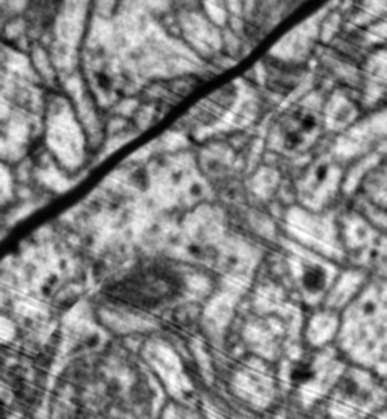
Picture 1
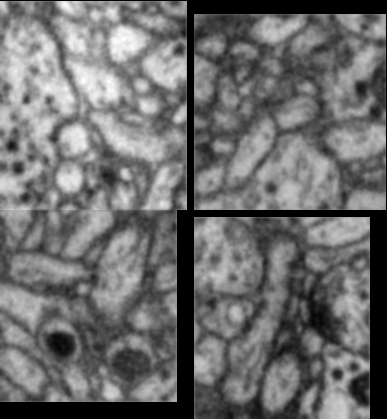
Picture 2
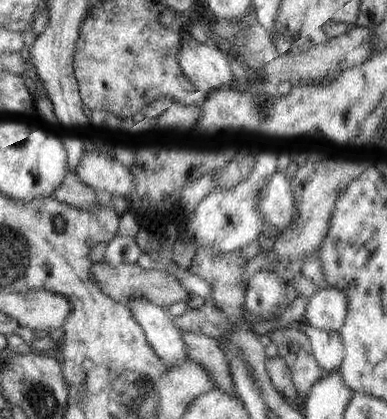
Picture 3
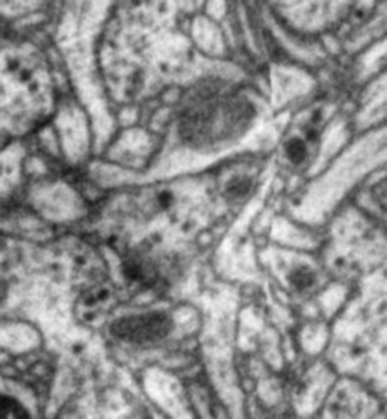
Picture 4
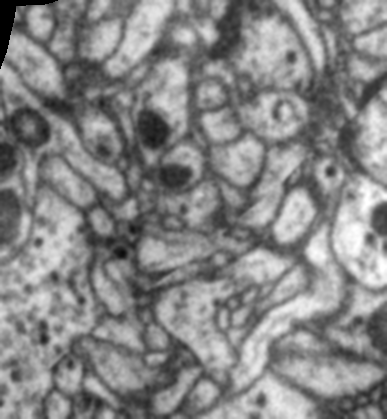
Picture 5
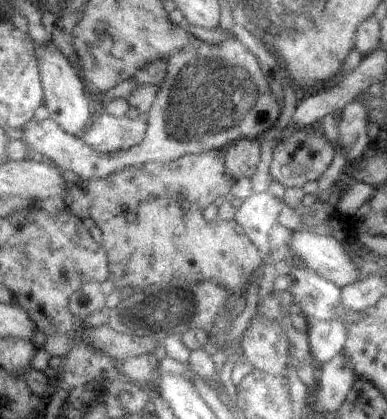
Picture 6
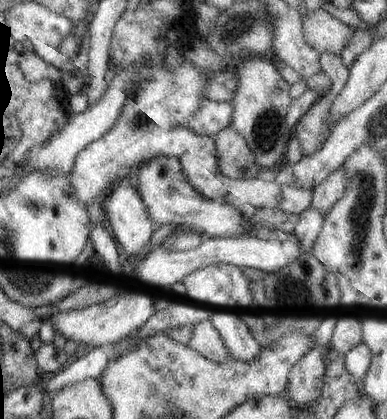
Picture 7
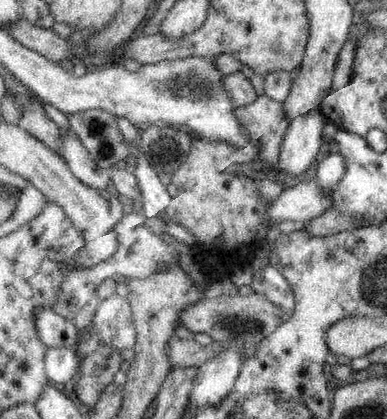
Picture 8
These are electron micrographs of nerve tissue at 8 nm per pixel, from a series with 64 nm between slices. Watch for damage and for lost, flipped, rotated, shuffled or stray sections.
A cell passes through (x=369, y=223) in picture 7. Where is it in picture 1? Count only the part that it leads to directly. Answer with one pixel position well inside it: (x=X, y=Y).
(x=380, y=331)

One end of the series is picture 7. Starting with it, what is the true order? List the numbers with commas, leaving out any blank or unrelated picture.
7, 5, 2, 3, 8, 4, 1, 6

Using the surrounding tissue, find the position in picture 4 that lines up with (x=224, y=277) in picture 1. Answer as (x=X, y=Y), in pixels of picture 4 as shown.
(x=214, y=309)

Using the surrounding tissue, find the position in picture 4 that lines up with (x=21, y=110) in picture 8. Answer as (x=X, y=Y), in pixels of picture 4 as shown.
(x=377, y=105)

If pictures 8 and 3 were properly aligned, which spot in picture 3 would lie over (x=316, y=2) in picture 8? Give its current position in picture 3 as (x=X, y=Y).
(x=64, y=39)

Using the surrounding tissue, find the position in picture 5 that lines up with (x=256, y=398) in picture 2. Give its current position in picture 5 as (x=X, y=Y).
(x=273, y=218)

